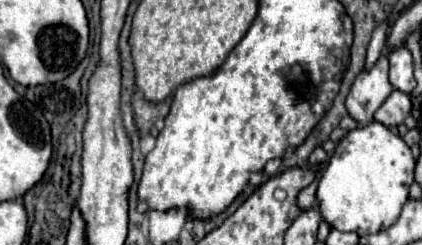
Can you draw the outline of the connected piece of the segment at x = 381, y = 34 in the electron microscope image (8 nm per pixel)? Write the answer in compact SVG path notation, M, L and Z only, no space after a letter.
M382 22L376 30L374 30L374 34L372 34L372 40L370 40L370 46L368 46L368 54L366 54L366 70L370 70L374 64L376 64L376 60L380 58L380 54L382 54L382 48L384 48L384 42L386 42L388 31L388 24L386 22Z

